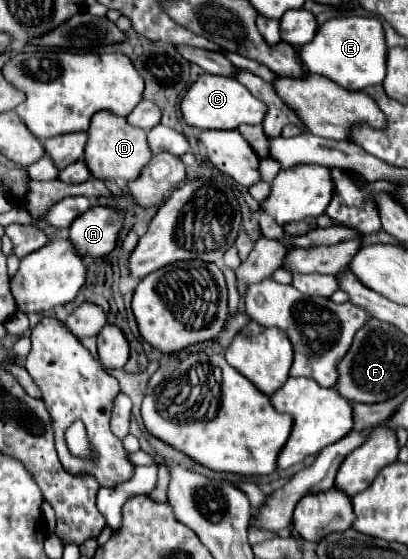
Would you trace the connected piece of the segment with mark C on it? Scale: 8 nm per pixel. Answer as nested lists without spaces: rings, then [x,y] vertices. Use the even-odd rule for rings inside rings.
[[[201,74],[181,100],[183,120],[189,126],[201,130],[231,130],[239,124],[261,124],[265,110],[265,104],[257,100],[251,92],[247,92],[247,88],[243,88],[243,84],[239,84],[237,80],[211,74]]]

